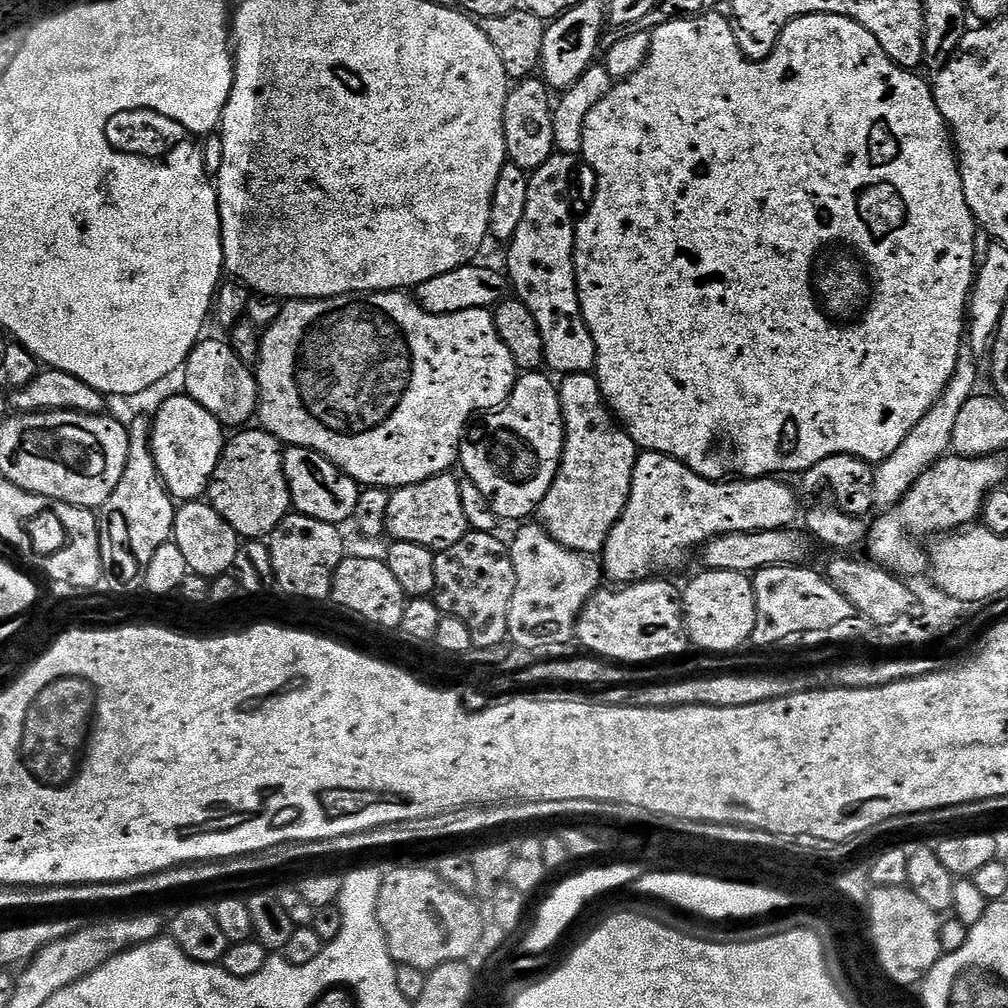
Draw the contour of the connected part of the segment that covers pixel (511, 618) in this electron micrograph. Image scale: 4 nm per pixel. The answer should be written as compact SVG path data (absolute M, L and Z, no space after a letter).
M533 522L533 524L525 523L523 526L525 528L520 528L516 532L516 537L510 540L507 545L510 558L513 560L514 571L517 574L517 586L514 588L514 596L509 604L508 612L508 640L515 644L517 649L522 650L525 648L528 652L540 652L543 648L560 648L563 644L573 643L574 637L576 635L576 619L579 618L580 612L586 606L588 599L597 592L602 584L602 564L595 555L589 554L587 552L575 552L570 550L566 546L562 546L558 543L550 533L544 529L544 525L539 522Z

